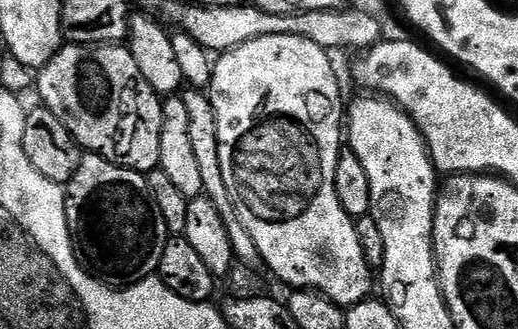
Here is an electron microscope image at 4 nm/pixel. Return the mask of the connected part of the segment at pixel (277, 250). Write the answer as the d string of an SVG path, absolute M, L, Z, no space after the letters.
M261 36L214 59L209 97L217 124L221 176L241 224L257 244L262 265L288 282L288 287L315 290L350 308L372 297L373 270L361 252L356 219L341 208L335 191L337 160L345 138L345 101L331 58L328 51L301 36Z

